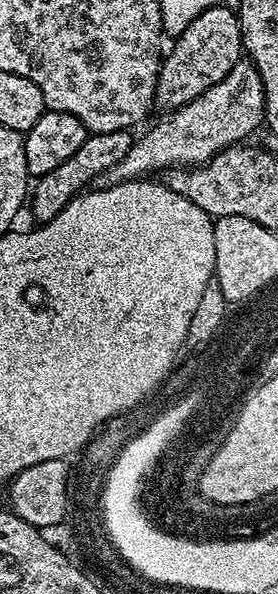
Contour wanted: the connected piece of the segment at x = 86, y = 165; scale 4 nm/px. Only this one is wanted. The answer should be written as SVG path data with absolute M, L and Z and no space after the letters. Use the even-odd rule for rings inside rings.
M129 130L89 134L83 140L83 148L79 148L79 152L71 156L71 160L63 160L59 168L51 168L51 172L40 175L31 186L31 206L33 202L34 218L32 221L37 224L50 222L52 218L59 216L59 212L63 212L68 202L88 187L85 186L88 182L96 183L97 177L107 172L107 168L115 168L115 164L119 164L119 160L127 156L127 152L134 144L135 138L131 135Z

